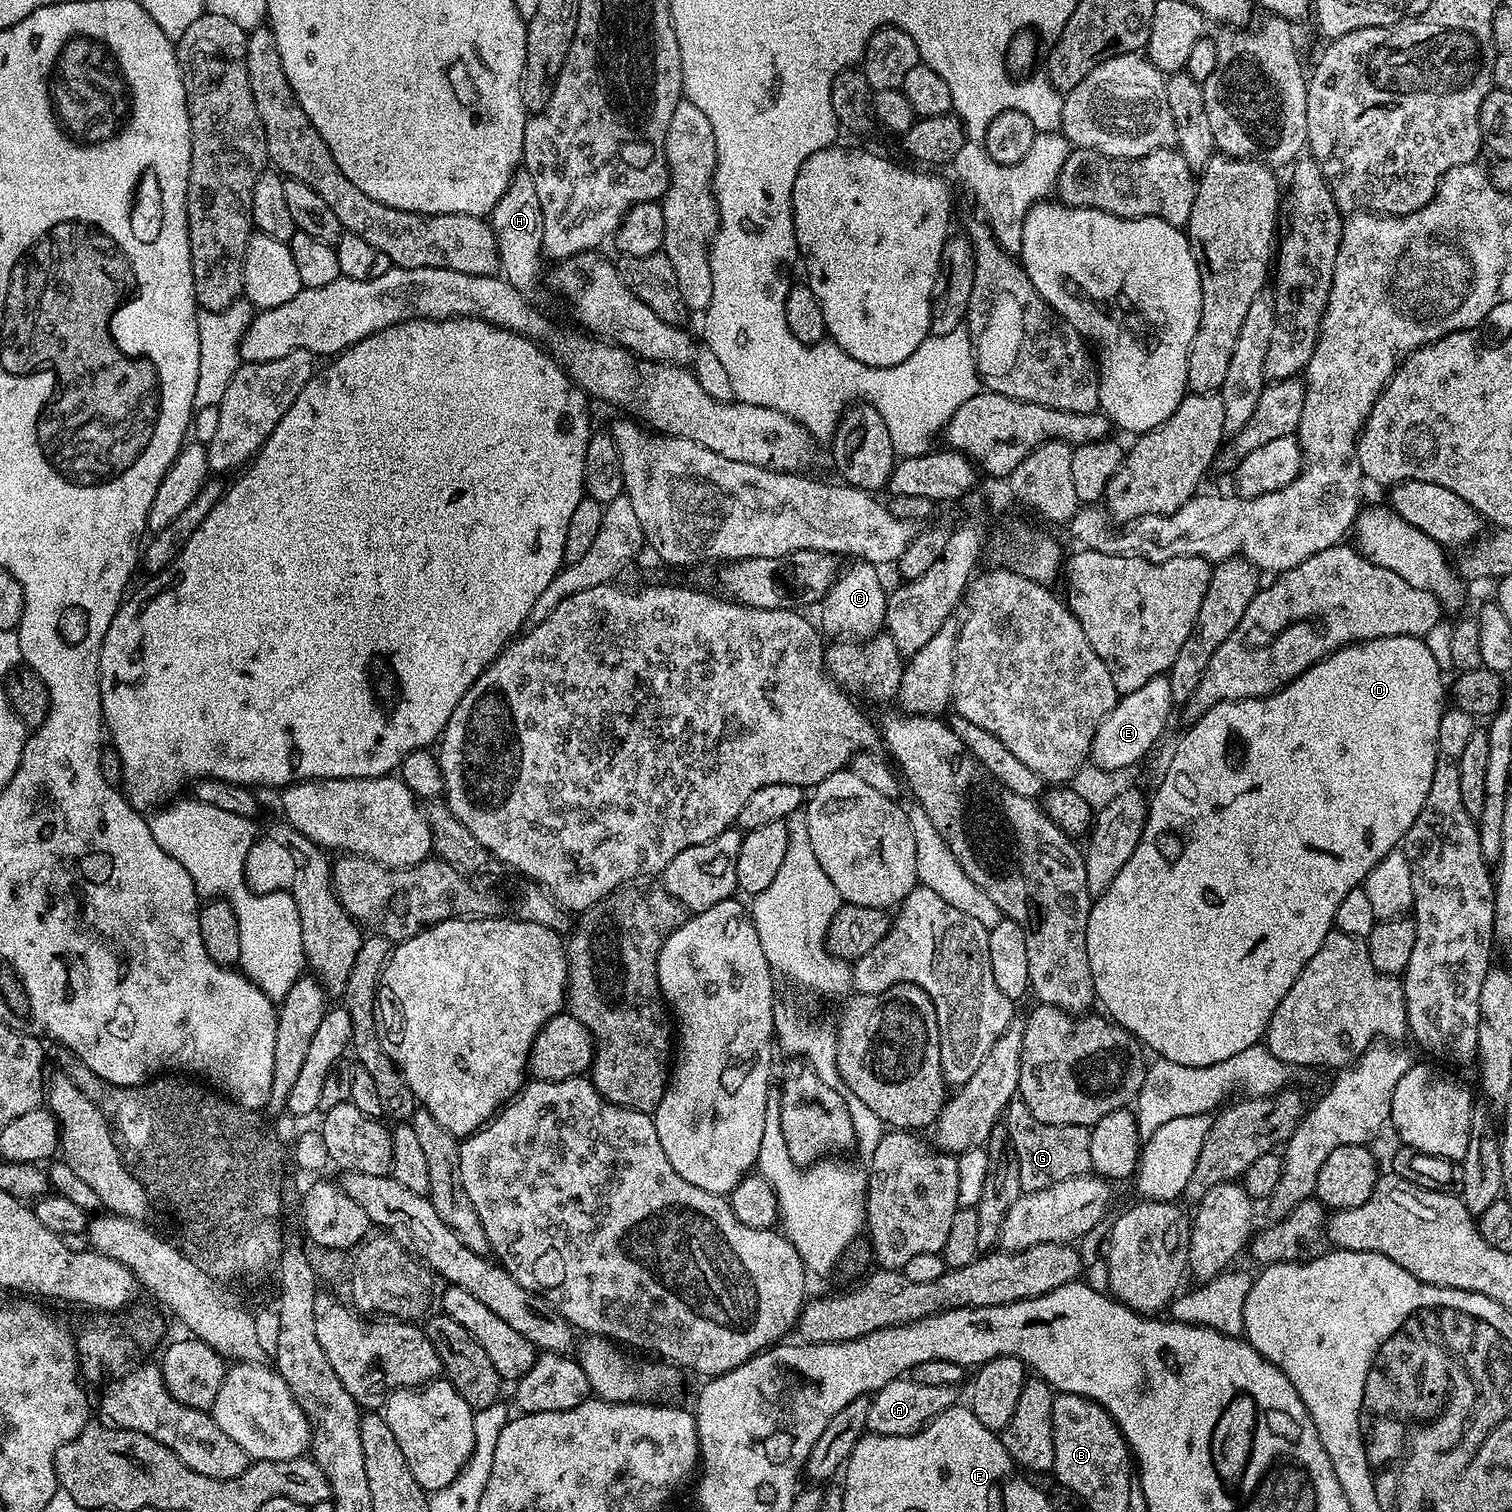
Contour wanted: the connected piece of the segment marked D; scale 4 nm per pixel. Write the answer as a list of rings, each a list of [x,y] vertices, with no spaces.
[[[1395,636],[1394,638],[1366,640],[1363,644],[1350,644],[1346,648],[1340,648],[1333,652],[1325,660],[1319,660],[1317,664],[1313,664],[1297,680],[1287,684],[1279,692],[1273,692],[1272,695],[1259,700],[1222,702],[1218,706],[1206,710],[1206,714],[1202,714],[1202,718],[1191,721],[1187,725],[1188,733],[1177,742],[1176,753],[1173,754],[1168,769],[1165,770],[1164,777],[1161,778],[1160,785],[1156,788],[1156,793],[1150,796],[1148,817],[1142,830],[1142,838],[1138,842],[1134,854],[1130,854],[1126,866],[1122,866],[1122,870],[1118,870],[1114,882],[1110,882],[1108,889],[1101,896],[1093,899],[1090,918],[1086,922],[1086,954],[1090,958],[1090,974],[1094,982],[1099,1007],[1104,1007],[1103,1011],[1107,1013],[1112,1023],[1119,1024],[1121,1028],[1126,1029],[1130,1035],[1140,1041],[1145,1049],[1151,1050],[1153,1048],[1157,1057],[1164,1057],[1170,1062],[1180,1063],[1186,1067],[1204,1067],[1231,1058],[1234,1054],[1246,1050],[1247,1047],[1259,1045],[1265,1039],[1268,1023],[1274,1010],[1278,1010],[1278,1002],[1282,1002],[1282,998],[1286,998],[1286,990],[1290,990],[1290,986],[1294,986],[1294,982],[1298,978],[1298,974],[1302,974],[1306,962],[1310,962],[1310,958],[1314,958],[1314,954],[1318,954],[1318,946],[1322,946],[1326,934],[1333,931],[1338,905],[1342,903],[1342,898],[1346,898],[1346,894],[1350,894],[1350,890],[1361,887],[1365,878],[1370,874],[1370,870],[1374,870],[1374,866],[1378,866],[1378,862],[1382,858],[1386,858],[1386,854],[1394,851],[1397,845],[1403,841],[1410,826],[1414,826],[1414,818],[1418,818],[1418,814],[1426,802],[1426,794],[1430,794],[1430,782],[1434,778],[1434,762],[1438,746],[1438,726],[1446,707],[1446,680],[1444,684],[1443,678],[1440,677],[1440,664],[1436,661],[1435,654],[1424,643],[1425,641],[1418,636]]]

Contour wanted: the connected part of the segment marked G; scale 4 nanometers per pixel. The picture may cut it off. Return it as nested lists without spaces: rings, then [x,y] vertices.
[[[1014,1098],[1002,1117],[1008,1129],[1008,1142],[1018,1166],[1020,1187],[1024,1192],[1046,1190],[1054,1182],[1066,1182],[1066,1178],[1086,1176],[1093,1171],[1090,1158],[1090,1131],[1083,1124],[1051,1124],[1038,1122],[1024,1101]]]

